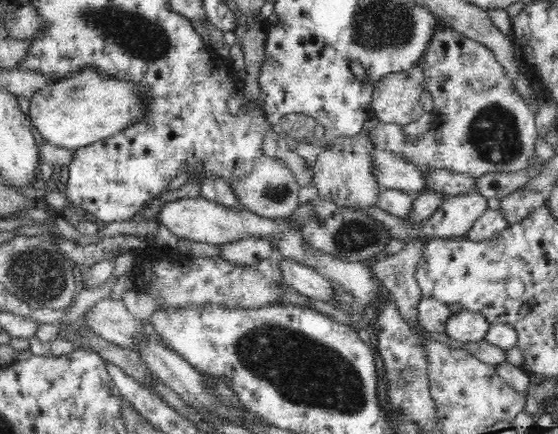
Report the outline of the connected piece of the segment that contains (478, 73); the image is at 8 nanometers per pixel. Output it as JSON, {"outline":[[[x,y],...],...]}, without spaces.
{"outline":[[[447,27],[432,36],[423,61],[424,90],[431,93],[435,104],[431,111],[434,121],[430,130],[415,141],[406,140],[401,126],[380,121],[370,132],[375,147],[398,153],[408,162],[421,165],[427,172],[441,168],[475,178],[486,173],[513,173],[527,168],[534,157],[534,145],[538,140],[536,115],[517,94],[510,77],[507,77],[492,51],[486,45]]]}

